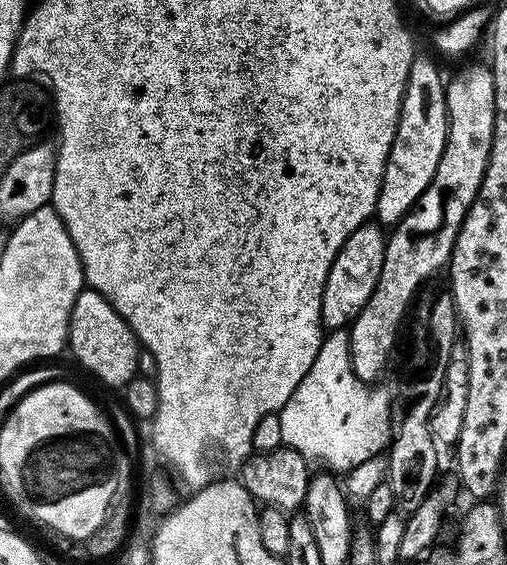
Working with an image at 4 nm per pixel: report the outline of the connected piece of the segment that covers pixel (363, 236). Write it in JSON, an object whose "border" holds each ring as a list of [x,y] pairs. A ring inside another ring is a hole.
{"border":[[[368,222],[362,224],[341,246],[337,258],[333,258],[333,266],[329,266],[329,274],[325,278],[323,291],[323,327],[327,330],[346,329],[355,319],[357,314],[373,298],[373,290],[381,278],[381,266],[385,262],[387,249],[387,236],[378,223]]]}

